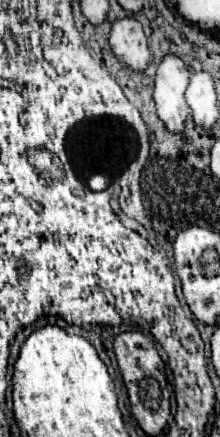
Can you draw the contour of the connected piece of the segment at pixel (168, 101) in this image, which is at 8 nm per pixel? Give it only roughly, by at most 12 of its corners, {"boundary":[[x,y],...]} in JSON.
{"boundary":[[166,54],[156,70],[154,102],[172,132],[184,130],[190,70]]}

